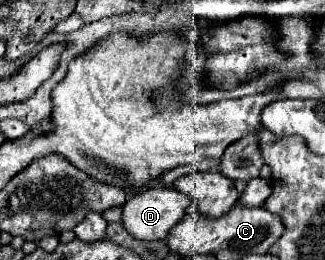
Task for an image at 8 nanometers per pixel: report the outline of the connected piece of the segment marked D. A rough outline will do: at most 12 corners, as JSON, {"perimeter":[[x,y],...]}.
{"perimeter":[[149,188],[123,206],[137,240],[163,240],[187,214],[191,198]]}

